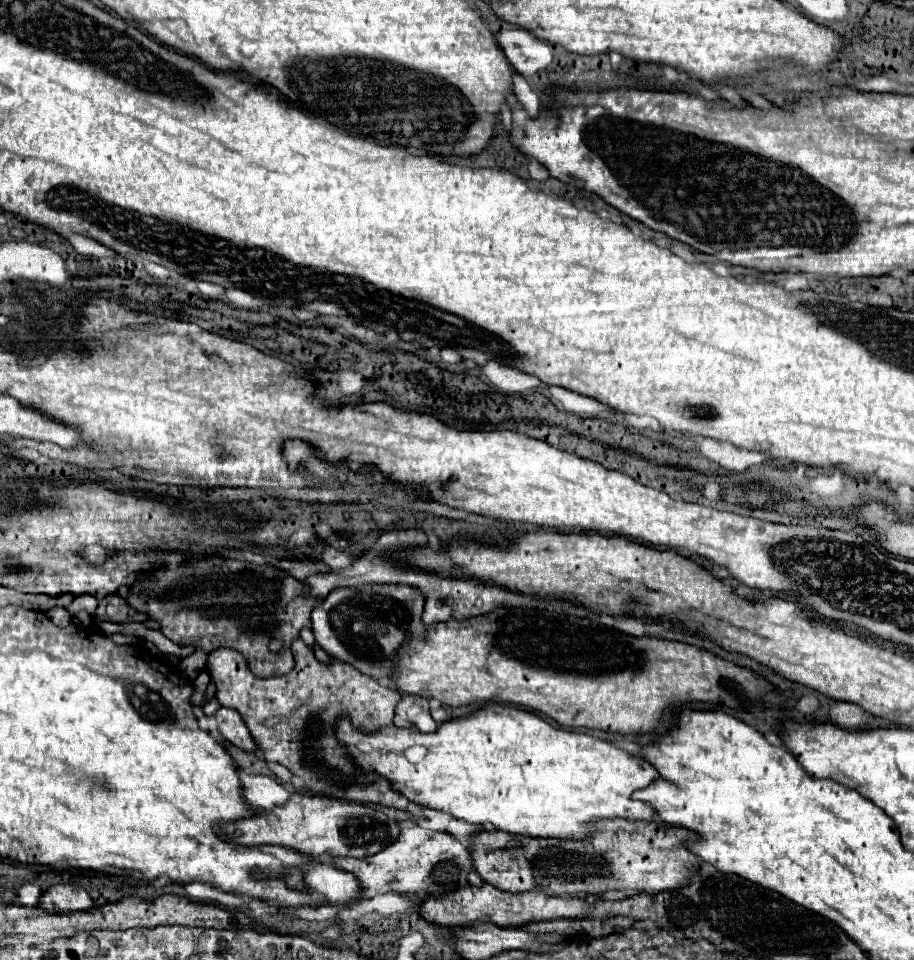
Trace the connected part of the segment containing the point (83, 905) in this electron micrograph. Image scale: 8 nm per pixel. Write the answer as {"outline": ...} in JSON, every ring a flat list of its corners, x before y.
{"outline":[[59,884,59,886,51,886,47,892,43,892,39,906,51,914,57,914,57,912,65,912,65,914,89,912,93,908,93,898,81,886]]}

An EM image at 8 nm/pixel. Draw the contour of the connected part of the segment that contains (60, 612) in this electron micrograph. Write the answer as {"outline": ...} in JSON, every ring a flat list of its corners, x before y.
{"outline":[[54,607,47,612,47,616,51,618,51,621,59,626,66,627,72,622,72,615,68,614,67,610,62,607]]}

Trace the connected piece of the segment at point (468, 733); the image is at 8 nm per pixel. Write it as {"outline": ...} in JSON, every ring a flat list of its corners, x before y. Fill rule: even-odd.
{"outline":[[487,704,483,710,467,718,441,724,433,734,389,728,389,732,365,736,363,732,353,732,353,728,349,728,349,720,341,720,337,736,345,740,345,746,353,752,353,760,357,760,357,764,365,764,365,768,373,768,373,772,389,776,389,780,393,780,393,788,405,794,411,802,447,812,453,818,471,824,489,822,497,830,511,834,583,840,595,832,595,824,599,820,657,820,657,812,651,804,633,798,635,790,647,788,651,782,661,778,645,758,629,754,627,750,589,734,553,728,533,712,505,704],[409,748,413,748,413,762,407,758]]}

